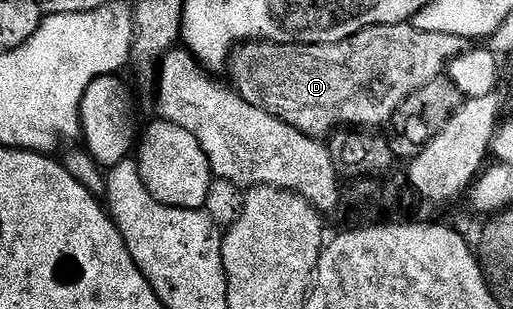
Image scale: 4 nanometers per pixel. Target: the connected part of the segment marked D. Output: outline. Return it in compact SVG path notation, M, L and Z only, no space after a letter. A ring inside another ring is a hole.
M412 22L368 27L365 31L355 33L338 43L266 43L264 41L254 41L236 48L231 59L231 71L233 67L233 80L231 80L231 83L237 94L243 97L243 101L247 101L256 107L262 107L267 113L279 117L287 125L299 129L304 135L310 135L313 139L324 140L332 135L334 131L339 131L343 127L384 128L392 120L393 114L399 109L399 105L403 101L407 101L407 97L411 97L411 93L423 89L423 85L427 85L431 81L442 78L446 74L450 60L460 57L466 50L466 40L447 33L427 33L423 29L415 29Z

